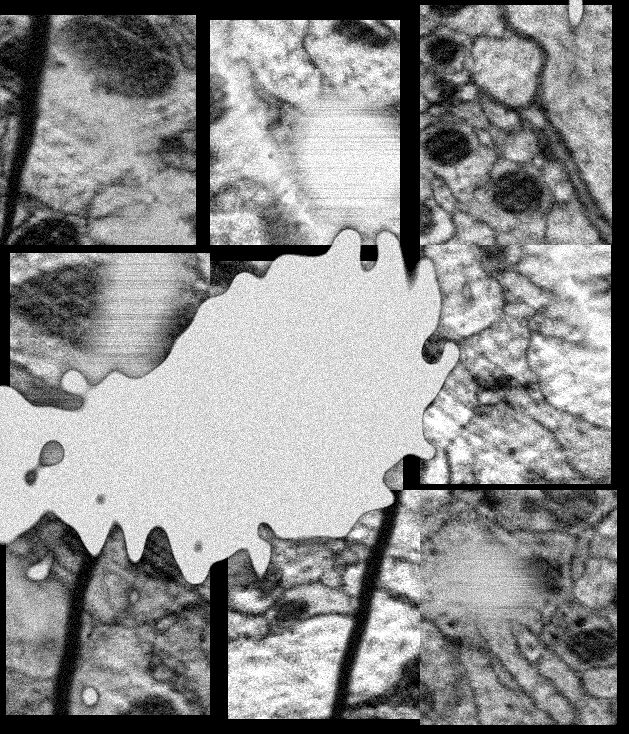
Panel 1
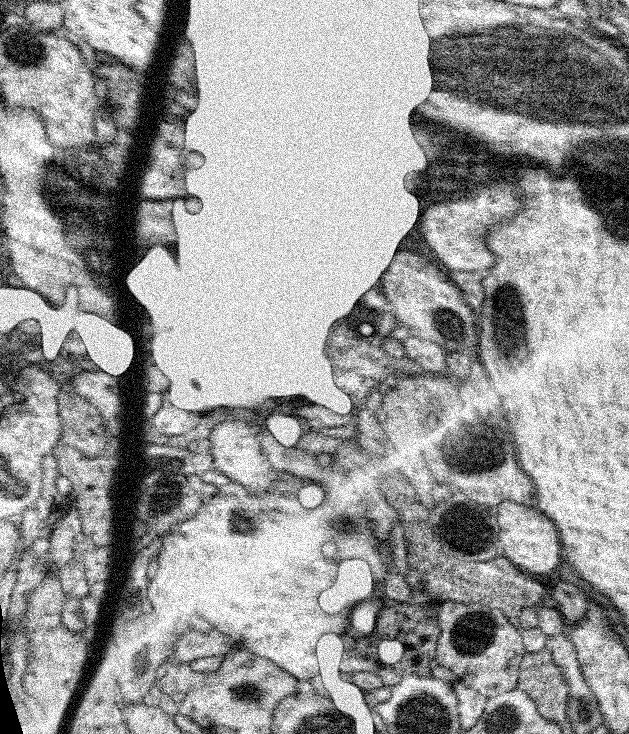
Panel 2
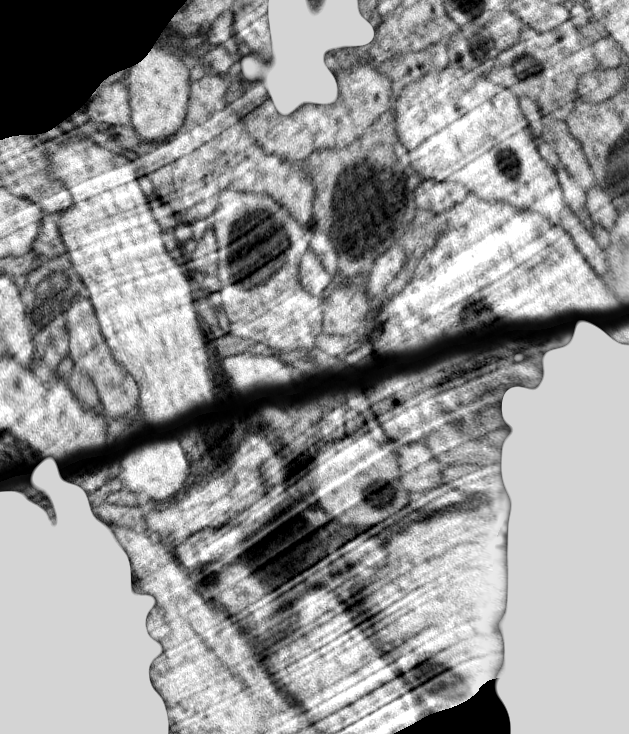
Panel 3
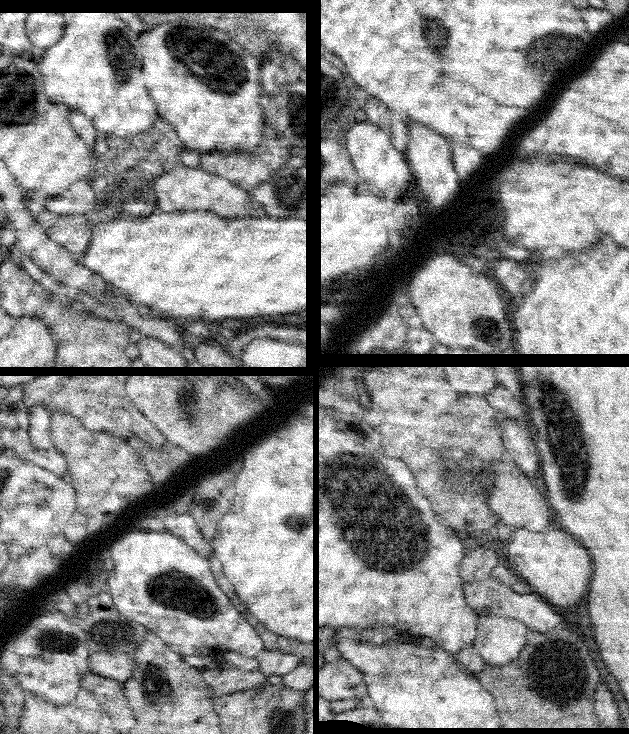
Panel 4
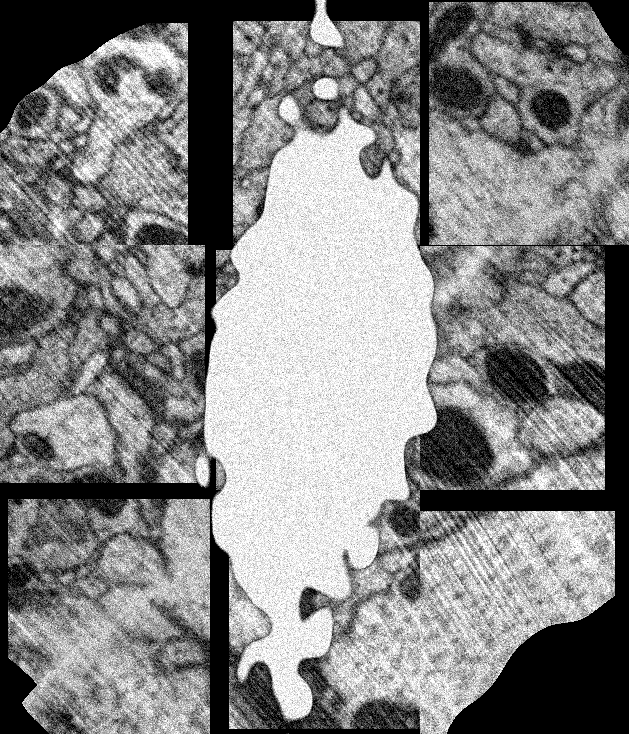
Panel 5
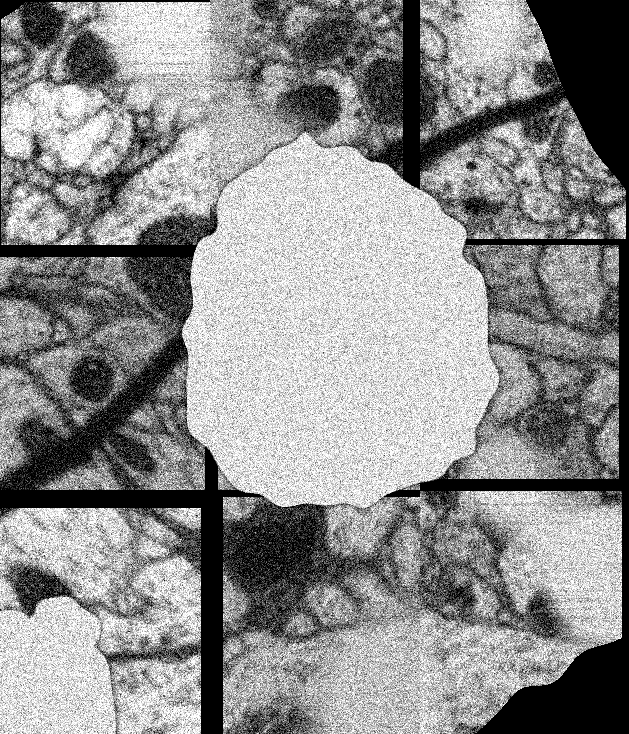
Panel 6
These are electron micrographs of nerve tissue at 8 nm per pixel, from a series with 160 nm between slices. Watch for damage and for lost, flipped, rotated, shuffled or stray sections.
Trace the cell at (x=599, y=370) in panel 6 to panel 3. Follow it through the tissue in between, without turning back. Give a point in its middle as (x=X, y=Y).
(x=51, y=243)

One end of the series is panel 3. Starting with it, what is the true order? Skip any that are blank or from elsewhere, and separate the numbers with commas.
3, 4, 6, 1, 2, 5

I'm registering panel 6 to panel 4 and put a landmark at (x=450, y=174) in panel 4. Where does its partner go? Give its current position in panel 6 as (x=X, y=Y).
(x=330, y=587)

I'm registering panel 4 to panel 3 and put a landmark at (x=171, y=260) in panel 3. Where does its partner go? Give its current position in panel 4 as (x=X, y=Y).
(x=146, y=317)

